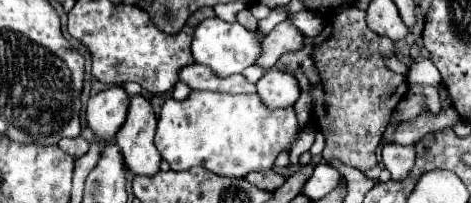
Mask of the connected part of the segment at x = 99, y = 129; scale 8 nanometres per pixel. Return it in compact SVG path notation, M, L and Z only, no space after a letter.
M109 87L87 103L87 125L99 139L111 141L127 119L131 97L123 87Z

